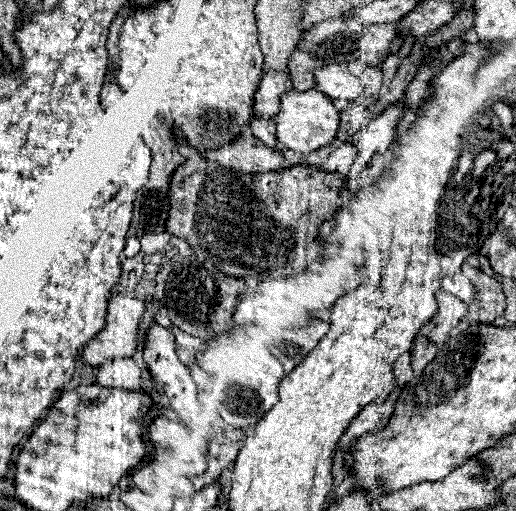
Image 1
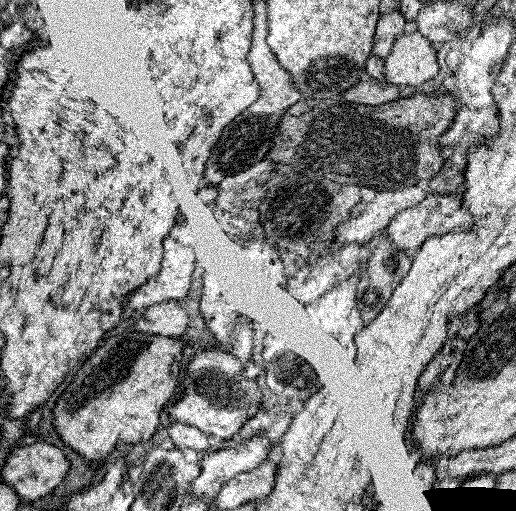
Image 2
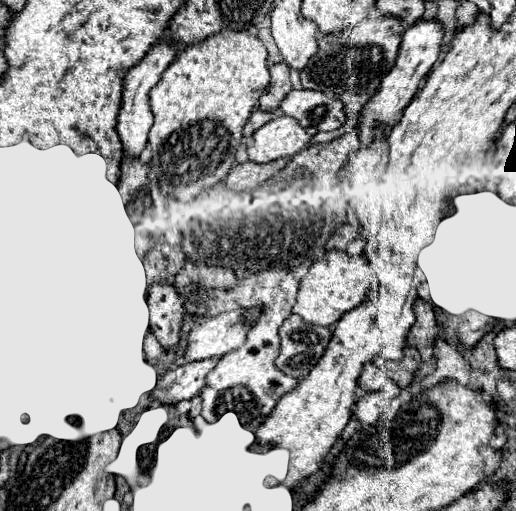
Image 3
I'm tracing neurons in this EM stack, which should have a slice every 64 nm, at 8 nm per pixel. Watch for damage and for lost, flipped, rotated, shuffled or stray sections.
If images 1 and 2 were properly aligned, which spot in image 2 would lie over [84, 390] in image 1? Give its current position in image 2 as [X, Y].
[132, 333]

